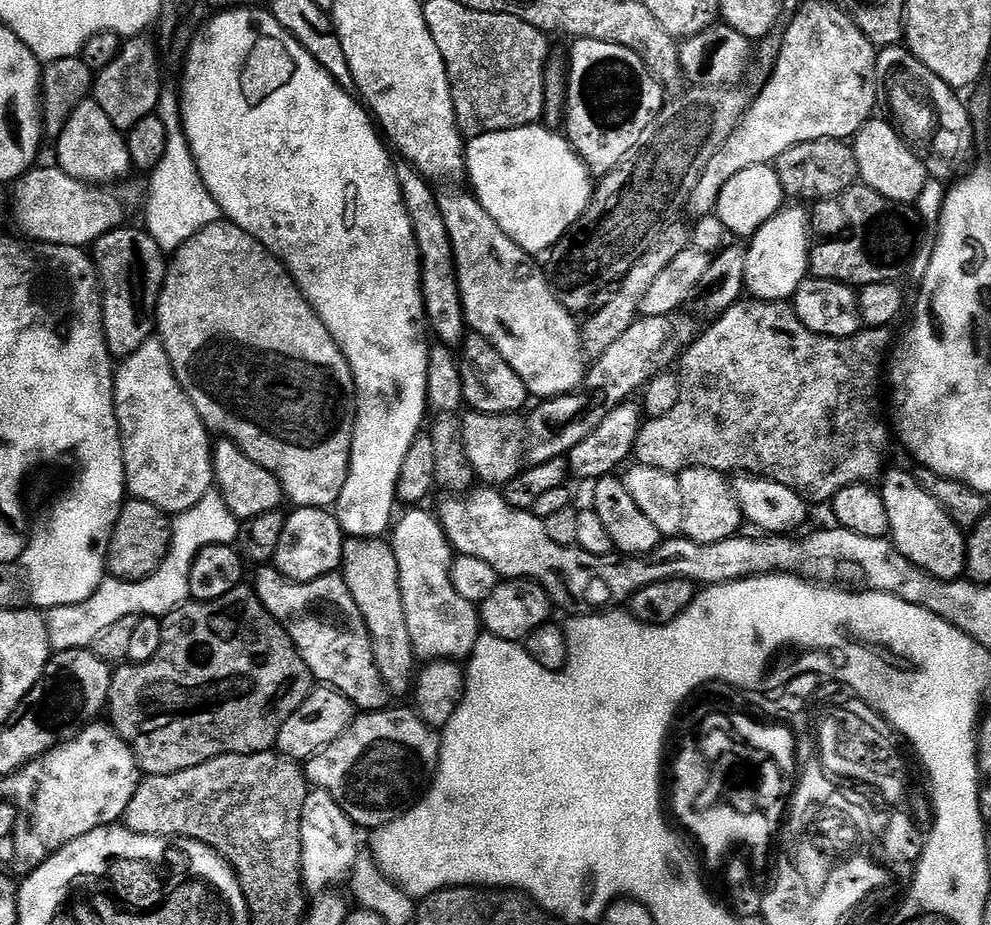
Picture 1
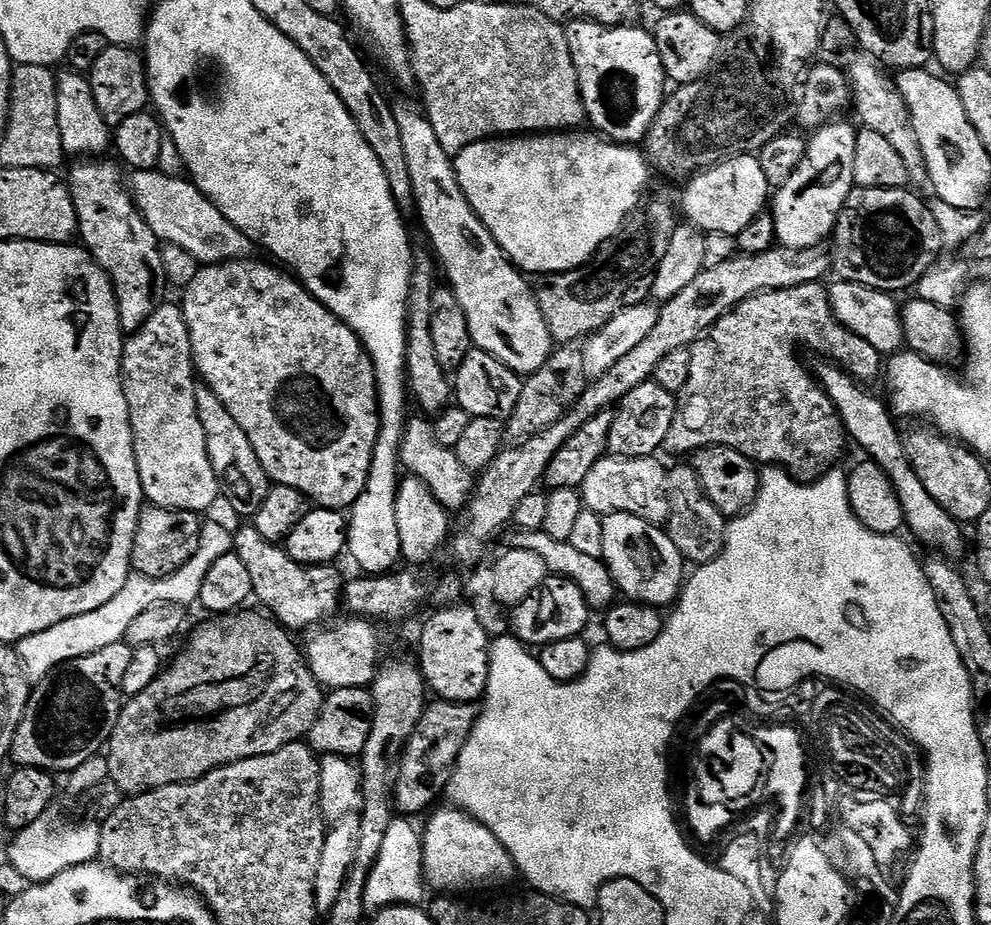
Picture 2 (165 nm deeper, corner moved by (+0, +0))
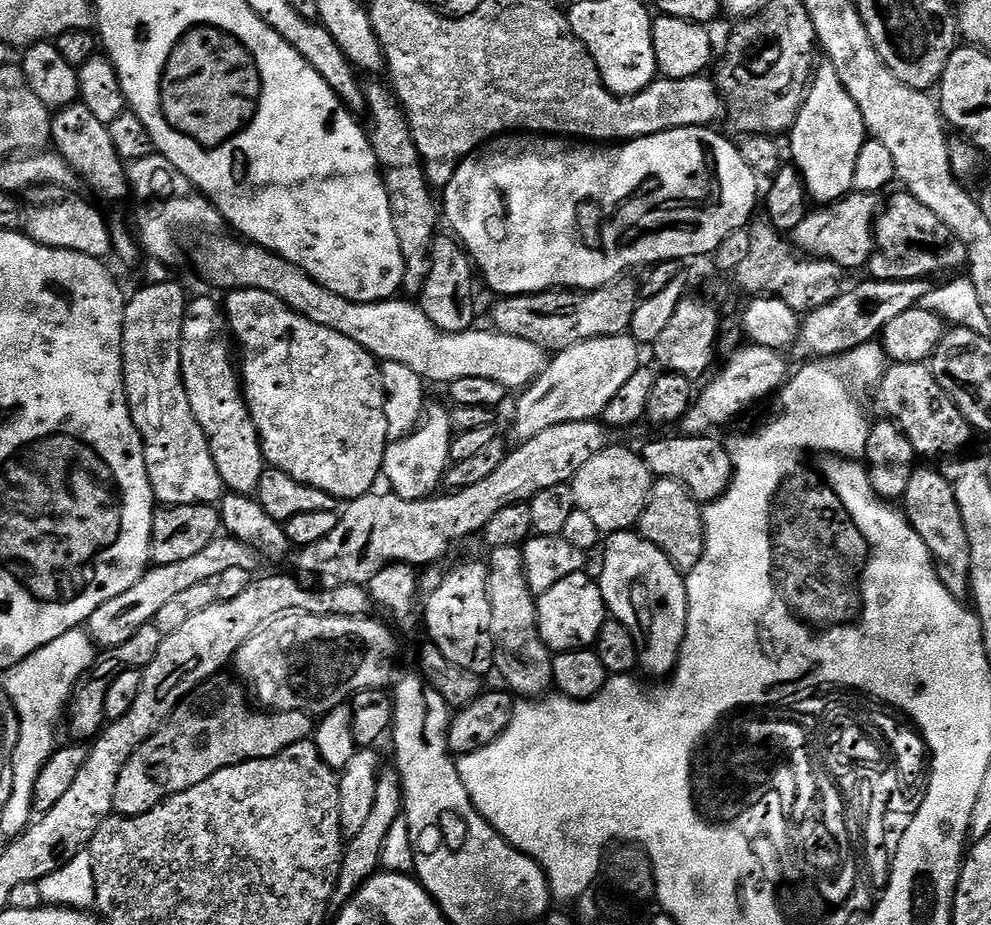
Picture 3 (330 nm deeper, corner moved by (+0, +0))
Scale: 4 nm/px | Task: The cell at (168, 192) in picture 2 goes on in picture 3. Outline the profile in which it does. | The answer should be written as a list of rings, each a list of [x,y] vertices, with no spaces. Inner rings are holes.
[[[209,235],[205,239],[208,241],[196,252],[196,268],[206,283],[223,290],[266,290],[266,294],[282,298],[290,310],[310,318],[310,322],[346,334],[346,338],[358,342],[358,346],[366,349],[377,361],[402,362],[402,366],[410,366],[410,370],[426,382],[432,383],[433,380],[436,384],[450,386],[458,378],[490,378],[490,382],[498,382],[506,390],[523,390],[546,367],[545,349],[534,342],[526,342],[526,338],[507,336],[495,330],[458,334],[443,332],[430,322],[430,318],[426,318],[419,303],[408,298],[379,300],[373,304],[350,302],[350,298],[342,298],[342,294],[334,294],[334,290],[326,290],[326,286],[314,282],[314,278],[310,278],[306,270],[294,266],[294,262],[286,262],[286,258],[259,248],[257,244],[220,235]]]

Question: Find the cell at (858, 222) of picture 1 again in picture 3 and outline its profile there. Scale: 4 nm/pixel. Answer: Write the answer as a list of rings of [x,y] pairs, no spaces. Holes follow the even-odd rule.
[[[903,190],[897,191],[897,196],[892,196],[883,205],[882,211],[876,218],[874,229],[874,247],[872,257],[866,265],[871,279],[874,280],[923,280],[936,278],[939,272],[952,272],[955,268],[963,269],[968,262],[966,246],[954,238],[954,234],[946,226],[946,222],[939,220],[931,210],[926,210],[918,198],[914,198]]]

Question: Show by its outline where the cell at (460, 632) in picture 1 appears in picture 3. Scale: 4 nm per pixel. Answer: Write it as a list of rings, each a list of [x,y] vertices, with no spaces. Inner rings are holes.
[[[435,404],[425,411],[420,427],[401,440],[391,441],[384,455],[383,479],[388,479],[388,484],[392,487],[389,489],[404,500],[427,500],[441,487],[444,473],[450,467],[454,435],[450,411],[447,407]]]

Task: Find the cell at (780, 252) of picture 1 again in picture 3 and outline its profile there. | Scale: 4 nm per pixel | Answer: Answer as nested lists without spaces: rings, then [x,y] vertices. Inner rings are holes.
[[[824,62],[815,69],[791,136],[791,163],[800,173],[807,195],[816,199],[817,205],[830,205],[853,191],[854,166],[866,139],[866,129],[854,98],[846,94],[846,86],[842,86],[842,78],[838,78],[832,64]]]

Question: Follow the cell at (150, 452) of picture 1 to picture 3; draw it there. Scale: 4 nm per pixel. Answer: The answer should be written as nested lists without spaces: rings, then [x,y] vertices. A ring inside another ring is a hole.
[[[175,282],[167,284],[144,284],[136,293],[127,297],[124,305],[124,325],[122,326],[122,354],[124,355],[124,389],[126,398],[130,406],[130,414],[134,426],[140,432],[140,437],[144,443],[144,453],[146,454],[146,474],[150,478],[152,495],[161,505],[171,506],[173,504],[211,504],[219,505],[226,495],[226,489],[222,478],[218,474],[218,466],[214,466],[214,454],[210,454],[210,446],[202,426],[198,426],[198,418],[194,418],[194,410],[190,410],[190,398],[186,398],[186,386],[184,385],[184,375],[182,374],[182,358],[180,357],[180,347],[182,346],[182,322],[188,309],[189,297],[184,297],[184,292]]]

